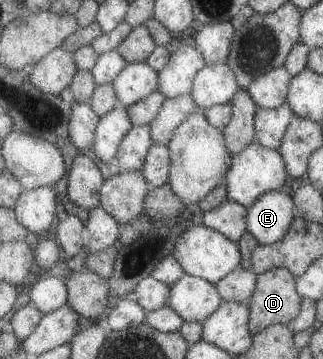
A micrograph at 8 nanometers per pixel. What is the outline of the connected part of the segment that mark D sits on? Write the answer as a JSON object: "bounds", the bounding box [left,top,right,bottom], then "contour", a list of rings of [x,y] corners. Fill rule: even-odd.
{"bounds":[246,267,301,334],"contour":[[[272,267],[270,270],[258,273],[253,295],[246,303],[249,311],[247,329],[254,334],[271,324],[286,325],[299,313],[301,300],[295,293],[295,277],[289,271]]]}

